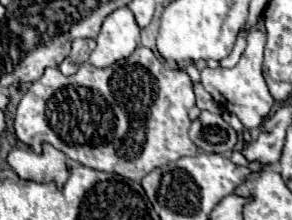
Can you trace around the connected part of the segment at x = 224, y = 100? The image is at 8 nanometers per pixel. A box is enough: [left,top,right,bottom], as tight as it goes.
[202,28,274,130]

